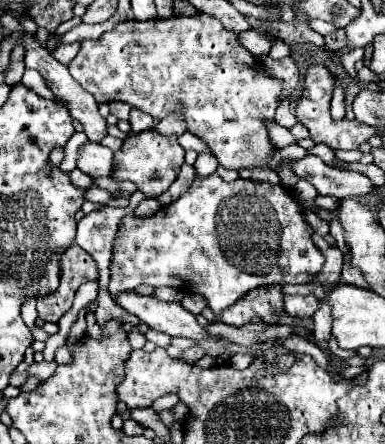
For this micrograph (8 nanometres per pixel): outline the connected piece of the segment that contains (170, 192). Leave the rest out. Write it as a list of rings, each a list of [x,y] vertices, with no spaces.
[[[184,163],[181,166],[179,175],[169,189],[163,194],[157,196],[156,200],[159,200],[159,203],[162,206],[168,206],[188,190],[196,175],[197,172],[195,171],[194,166]]]

